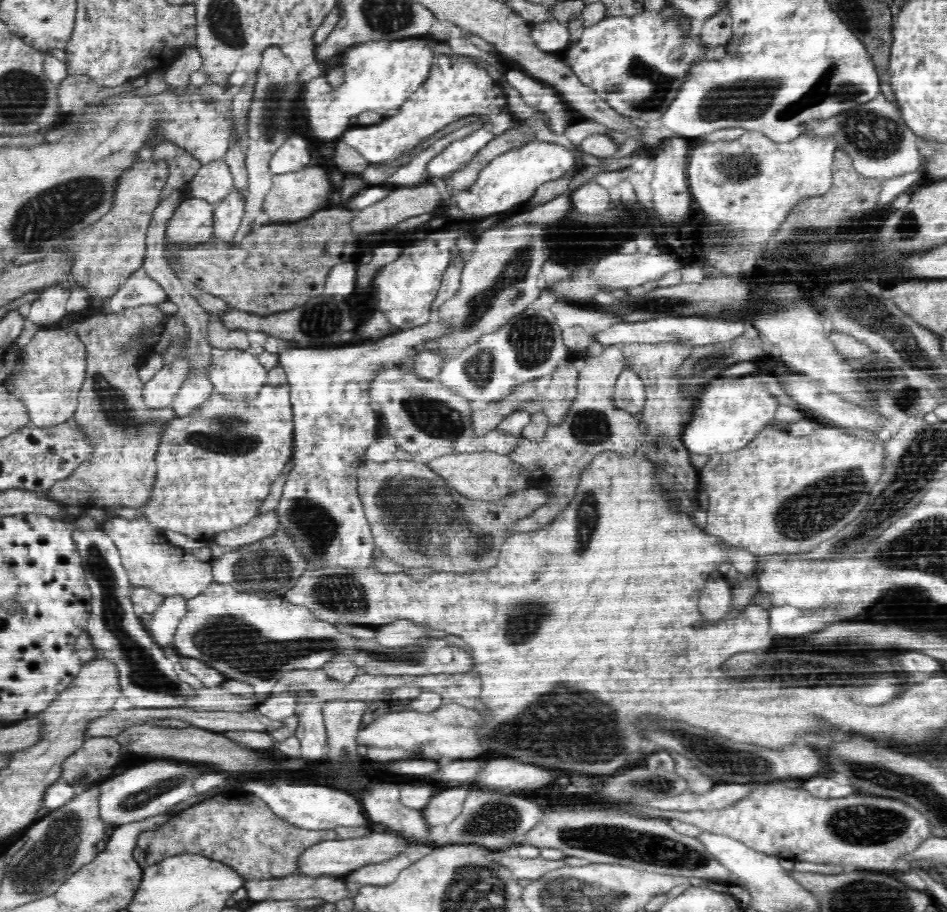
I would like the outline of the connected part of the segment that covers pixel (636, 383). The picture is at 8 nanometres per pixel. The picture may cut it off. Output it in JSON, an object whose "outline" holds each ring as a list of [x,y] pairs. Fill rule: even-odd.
{"outline":[[[626,366],[615,382],[614,404],[620,411],[638,414],[645,407],[645,385],[632,367]]]}

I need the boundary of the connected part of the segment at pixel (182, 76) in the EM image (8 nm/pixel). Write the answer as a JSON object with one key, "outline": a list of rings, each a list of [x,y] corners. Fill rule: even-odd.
{"outline":[[[186,46],[186,50],[164,72],[164,80],[172,87],[186,88],[190,79],[202,72],[202,66],[203,60],[197,48]]]}

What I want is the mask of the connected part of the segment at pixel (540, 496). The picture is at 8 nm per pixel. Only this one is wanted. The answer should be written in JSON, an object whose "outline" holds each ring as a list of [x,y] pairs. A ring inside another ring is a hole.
{"outline":[[[392,459],[382,463],[367,460],[363,461],[356,471],[357,491],[373,532],[377,552],[405,568],[428,566],[434,572],[458,573],[478,568],[494,568],[494,564],[498,564],[504,540],[517,533],[510,531],[510,526],[524,517],[530,517],[536,508],[550,500],[546,491],[532,486],[522,492],[512,492],[510,496],[499,497],[498,500],[472,500],[456,492],[448,481],[438,476],[427,463],[418,460]]]}

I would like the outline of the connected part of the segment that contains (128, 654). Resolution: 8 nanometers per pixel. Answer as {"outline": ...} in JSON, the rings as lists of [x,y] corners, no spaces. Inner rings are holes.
{"outline":[[[76,530],[72,532],[82,559],[85,579],[91,592],[91,614],[87,633],[92,639],[98,657],[110,660],[118,668],[118,681],[122,694],[139,708],[184,708],[188,698],[196,692],[184,684],[174,671],[174,661],[165,655],[160,646],[134,613],[130,598],[128,573],[122,565],[118,547],[103,531]]]}

